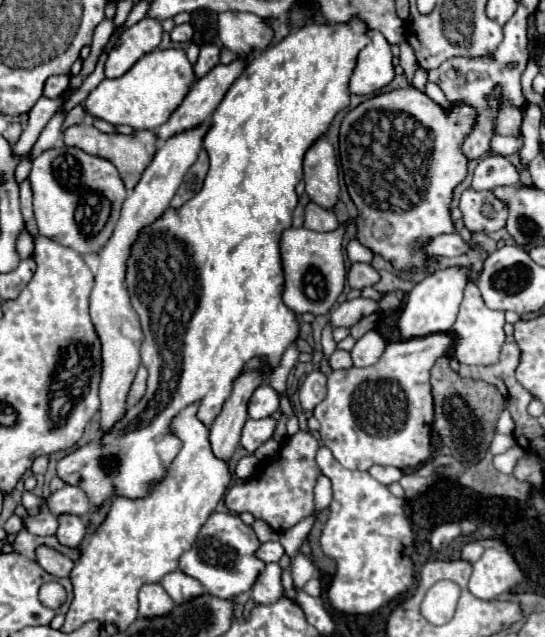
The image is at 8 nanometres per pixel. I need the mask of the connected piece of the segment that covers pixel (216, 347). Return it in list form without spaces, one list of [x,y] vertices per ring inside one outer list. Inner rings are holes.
[[[356,20],[352,24],[332,26],[306,24],[294,34],[290,32],[280,44],[260,52],[230,86],[212,114],[210,128],[204,134],[210,170],[200,194],[176,210],[168,208],[160,220],[140,232],[138,242],[132,246],[126,288],[144,330],[140,358],[148,370],[146,394],[108,432],[70,452],[56,466],[58,478],[82,488],[94,508],[120,496],[130,500],[146,498],[150,488],[166,476],[180,450],[180,440],[170,430],[172,418],[196,402],[200,422],[210,426],[232,394],[232,384],[244,366],[252,358],[260,358],[264,360],[264,372],[270,374],[280,366],[286,348],[298,338],[298,318],[282,300],[284,270],[278,248],[280,236],[284,228],[292,226],[292,212],[298,204],[294,188],[302,180],[300,160],[304,160],[304,148],[320,132],[326,134],[332,118],[350,104],[348,80],[358,52],[368,44],[366,30]],[[106,458],[116,460],[112,464],[116,470],[114,476],[102,464]]]

